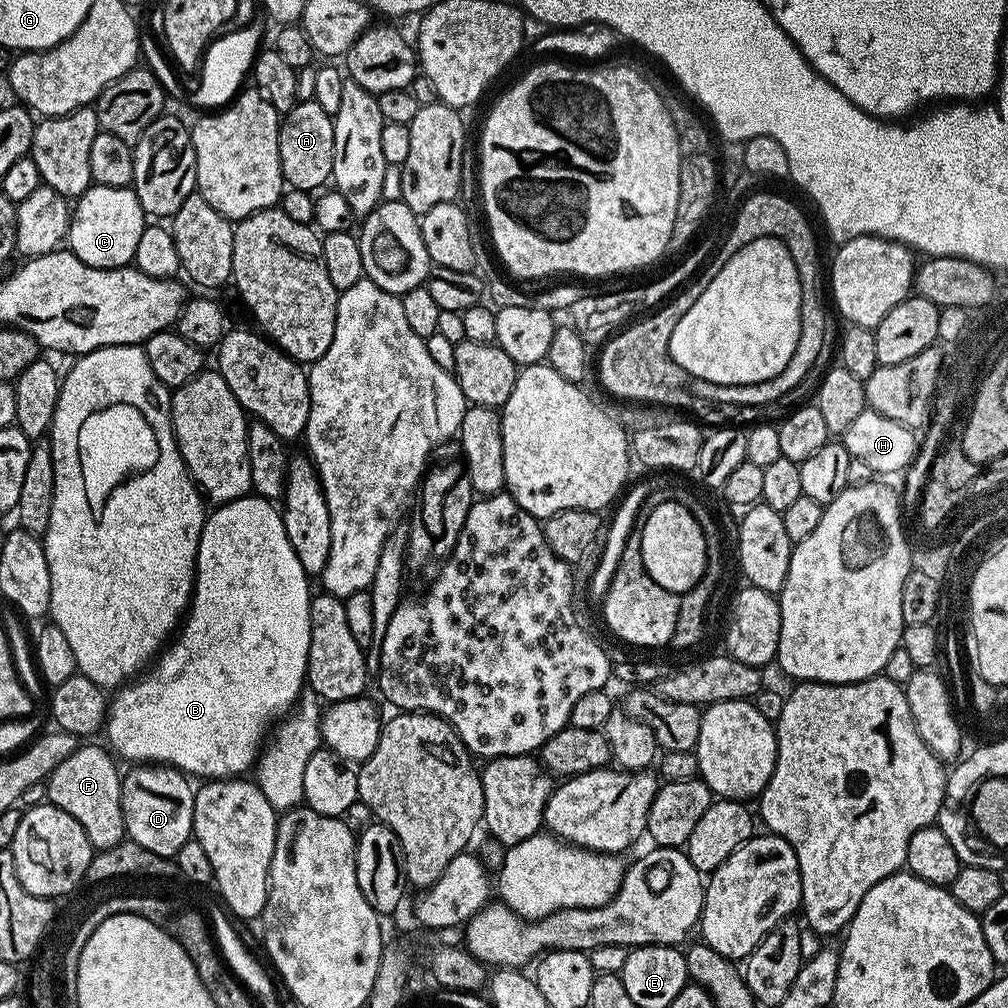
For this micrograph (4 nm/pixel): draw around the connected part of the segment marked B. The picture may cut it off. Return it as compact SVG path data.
M249 494L229 504L213 507L207 513L204 529L198 542L196 582L192 585L192 599L174 639L157 655L154 663L143 675L133 679L127 686L121 687L111 697L106 721L106 733L108 732L108 740L112 743L110 745L111 751L121 761L124 759L132 760L128 762L167 764L179 768L181 772L192 778L204 776L200 778L222 780L243 777L247 773L244 771L247 768L249 771L255 765L262 751L262 741L269 735L270 729L273 727L272 720L277 719L276 721L279 721L281 718L287 717L293 711L301 692L305 691L306 688L308 651L310 650L310 610L308 609L310 591L308 592L308 580L310 580L309 573L304 571L302 562L298 562L298 554L294 554L294 546L290 546L290 538L286 534L281 509L273 501L263 500L261 496Z

